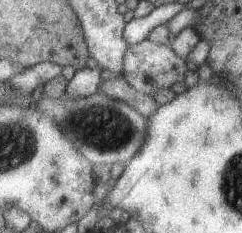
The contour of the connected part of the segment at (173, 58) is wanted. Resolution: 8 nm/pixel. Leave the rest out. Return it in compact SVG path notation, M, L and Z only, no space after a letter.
M146 38L130 46L124 69L124 77L140 93L151 95L160 88L170 88L181 81L188 67L170 44L152 42Z

